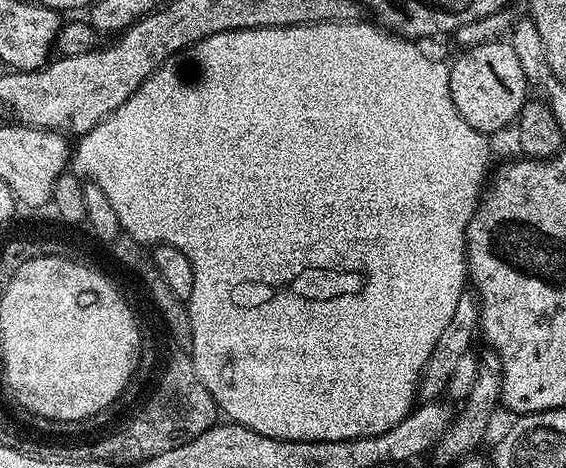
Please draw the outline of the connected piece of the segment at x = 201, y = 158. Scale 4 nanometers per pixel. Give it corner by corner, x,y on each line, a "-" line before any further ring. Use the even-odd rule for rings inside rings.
355,19
355,20
352,20
352,21
347,21
347,22
345,22
345,23
343,23
343,22
340,22
340,21
321,21
321,22
320,22
320,23
316,23
316,24
315,24
315,25
289,25
289,26
288,26
288,27
272,27
272,28
271,28
271,29
237,29
237,30
236,30
236,31
224,31
224,32
223,32
223,33
221,33
221,34
220,34
220,35
212,35
212,36
211,36
211,37
209,37
209,38
208,38
208,39
204,39
204,40
203,40
203,41
197,41
197,43
195,43
195,45
192,45
192,46
190,46
190,48
189,48
189,49
187,49
187,50
185,50
185,52
183,52
183,53
182,53
182,54
181,54
181,55
178,55
178,56
175,56
175,57
174,57
174,58
173,58
173,59
171,59
171,60
169,60
169,61
167,61
167,62
166,62
166,64
164,64
164,65
162,65
162,66
160,66
160,67
159,67
159,69
157,69
157,70
156,70
156,71
155,71
155,72
154,72
154,73
153,73
153,74
152,74
152,75
151,75
151,77
149,77
149,78
148,78
148,79
147,79
147,80
146,80
146,82
144,82
144,83
143,83
143,85
141,85
141,87
140,87
140,88
139,88
139,89
138,89
138,90
136,90
136,91
135,91
135,93
134,93
134,94
133,94
133,95
131,95
131,96
130,96
130,97
129,97
129,98
128,98
128,100
127,100
127,101
126,101
126,102
125,102
125,103
124,103
124,104
122,104
122,105
121,105
121,107
119,107
119,108
118,108
118,109
117,109
117,110
116,110
116,111
112,111
112,112
111,112
111,113
110,113
110,114
108,114
108,115
107,115
107,116
106,116
106,117
104,117
104,118
103,118
103,119
102,119
102,122
101,122
101,123
100,123
100,124
98,124
98,125
97,125
97,126
96,126
96,127
92,127
92,131
91,131
91,132
90,132
90,133
83,133
83,134
81,134
81,136
79,136
79,137
78,137
78,138
77,138
77,141
78,141
78,145
77,145
77,141
76,141
76,144
75,144
75,145
74,145
74,146
73,146
73,149
72,149
72,169
73,169
73,172
74,172
74,173
75,173
75,174
77,174
77,176
79,176
79,177
81,177
81,178
83,178
83,179
85,179
85,180
86,180
86,181
87,181
87,182
89,182
89,184
91,184
91,185
98,185
98,186
99,186
99,187
100,187
100,191
104,191
104,195
105,195
105,197
107,197
107,199
109,199
109,200
110,200
110,202
112,202
112,207
113,207
113,209
115,209
115,210
116,210
116,219
120,219
120,227
121,227
121,228
122,228
122,232
123,232
123,234
125,234
125,236
127,236
127,237
131,237
131,238
132,238
132,239
134,239
134,240
138,240
138,241
141,241
141,242
143,242
143,243
145,243
145,244
146,244
146,245
148,245
148,246
150,246
150,247
153,247
153,246
155,246
155,245
157,245
157,244
159,244
159,245
171,245
171,246
172,246
172,247
176,247
176,248
177,248
177,249
179,249
179,250
180,250
180,251
184,251
184,255
188,255
188,259
189,259
189,260
190,260
190,262
191,262
191,263
192,263
192,267
193,267
193,268
194,268
194,274
195,274
195,275
196,275
196,283
195,283
195,284
194,284
194,286
193,286
193,287
192,287
192,295
191,295
191,296
190,296
190,299
189,299
189,302
188,302
188,308
189,308
189,312
190,312
190,321
191,321
191,333
190,333
190,335
189,335
189,341
188,341
188,350
189,350
189,354
190,354
190,356
191,356
191,357
193,357
193,362
194,362
194,366
195,366
195,367
196,367
196,375
200,375
200,379
201,379
201,380
202,380
202,382
203,382
203,383
204,383
204,387
208,387
208,391
209,391
209,392
210,392
210,393
211,393
211,394
212,394
212,395
213,395
213,396
214,396
214,401
215,401
215,403
217,403
217,405
218,405
218,406
219,406
219,407
220,407
220,409
221,409
221,412
222,412
222,413
223,413
223,414
225,414
225,416
226,416
226,413
227,413
227,415
228,415
228,416
230,416
230,417
227,417
227,418
229,418
229,420
230,420
230,421
231,421
231,422
233,422
233,424
236,424
236,425
243,425
243,426
244,426
244,427
252,427
252,428
253,428
253,429
255,429
255,430
256,430
256,431
260,431
260,435
268,435
268,436
269,436
269,437
275,437
275,438
276,438
276,439
292,439
292,440
293,440
293,441
335,441
335,440
336,440
336,439
356,439
356,438
357,438
357,437
371,437
371,436
372,436
372,435
380,435
380,434
381,434
381,433
383,433
383,432
384,432
384,431
388,431
388,430
389,430
389,429
391,429
391,428
392,428
392,427
396,427
396,423
400,423
400,422
401,422
401,421
402,421
402,420
403,420
403,419
405,419
405,418
406,418
406,417
407,417
407,416
408,416
408,415
409,415
409,414
410,414
410,413
411,413
411,412
412,412
412,410
413,410
413,409
414,409
414,408
415,408
415,405
416,405
416,398
417,398
417,395
418,395
418,382
419,382
419,381
421,381
421,379
422,379
422,372
423,372
423,371
424,371
424,367
425,367
425,366
426,366
426,360
427,360
427,359
428,359
428,355
432,355
432,347
436,347
436,339
440,339
440,331
444,331
444,327
448,327
448,323
449,323
449,321
451,321
451,319
452,319
452,315
453,315
453,313
454,313
454,312
455,312
455,311
456,311
456,303
460,303
460,299
461,299
461,298
462,298
462,295
463,295
463,293
465,293
465,292
467,292
467,289
468,289
468,270
467,270
467,268
466,268
466,228
467,228
467,227
468,227
468,223
469,223
469,222
470,222
470,220
471,220
471,219
472,219
472,215
473,215
473,214
474,214
474,208
475,208
475,207
477,207
477,205
478,205
478,202
479,202
479,200
480,200
480,198
481,198
481,196
482,196
482,194
483,194
483,192
484,192
484,186
485,186
485,185
486,185
486,184
487,184
487,181
488,181
488,170
489,170
489,169
490,169
490,168
491,168
491,165
490,165
490,145
489,145
489,143
488,143
488,142
486,142
486,141
489,141
489,140
488,140
488,137
487,137
487,134
485,134
485,133
481,133
481,132
480,132
480,131
476,131
476,130
475,130
475,129
473,129
473,128
472,128
472,127
468,127
468,123
464,123
464,115
460,115
460,114
459,114
459,113
458,113
458,112
457,112
457,111
456,111
456,103
452,103
452,91
451,91
451,90
450,90
450,65
449,65
449,64
447,64
447,62
445,62
445,63
444,63
444,62
442,62
442,61
433,61
433,59
432,59
432,58
430,58
430,57
429,57
429,55
428,55
428,54
426,54
426,53
425,53
425,51
424,51
424,50
422,50
422,49
417,49
417,47
416,47
416,46
414,46
414,45
417,45
417,44
415,44
415,42
414,42
414,41
413,41
413,40
410,40
410,39
403,39
403,38
401,38
401,37
399,37
399,36
397,36
397,35
391,35
391,34
390,34
390,33
389,33
389,32
386,32
386,31
383,31
383,30
382,30
382,29
381,29
381,28
379,28
379,26
378,26
378,25
377,25
377,24
374,24
374,23
369,23
369,24
370,24
370,25
361,25
361,23
360,23
360,21
361,21
361,20
358,20
358,19

